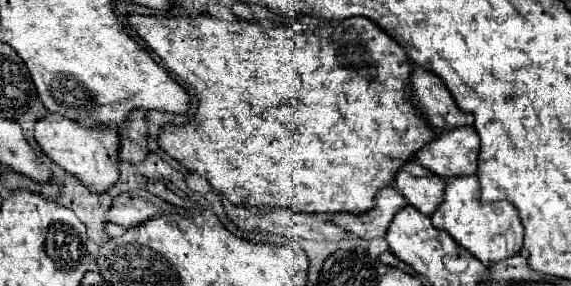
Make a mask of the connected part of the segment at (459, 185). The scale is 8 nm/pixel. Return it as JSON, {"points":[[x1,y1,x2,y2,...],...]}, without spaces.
{"points":[[476,176,446,178,444,204,432,214,432,224,446,230,462,248,484,264,500,262,522,250,524,226,516,206,510,202,480,202,480,184]]}

